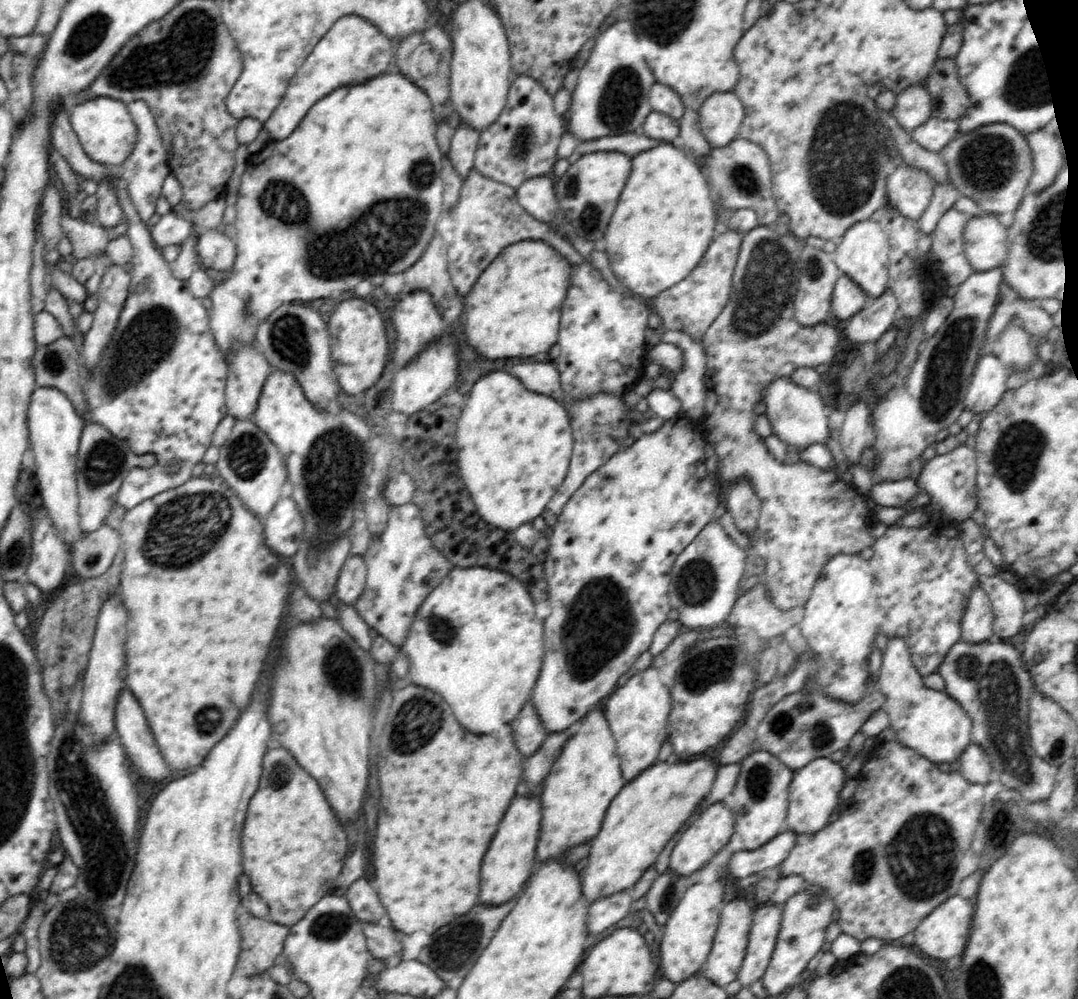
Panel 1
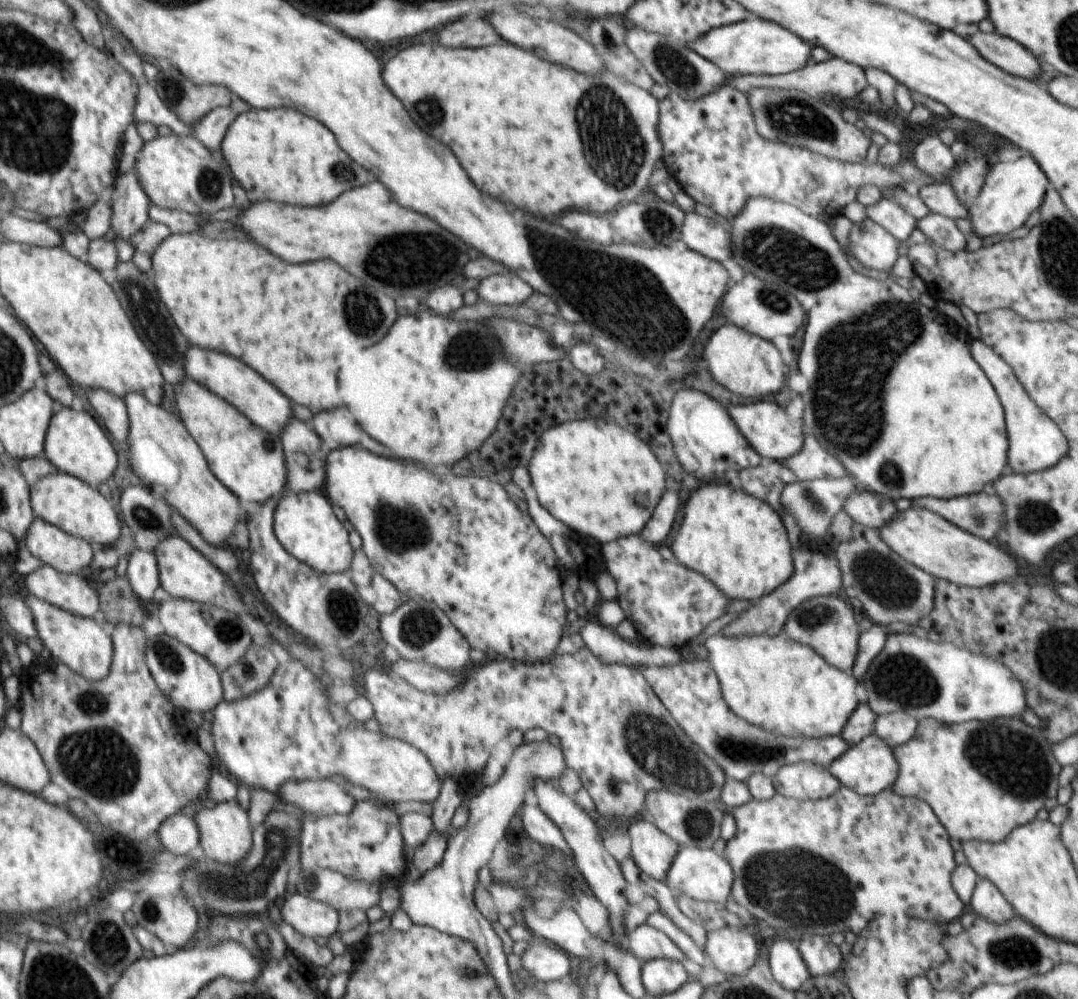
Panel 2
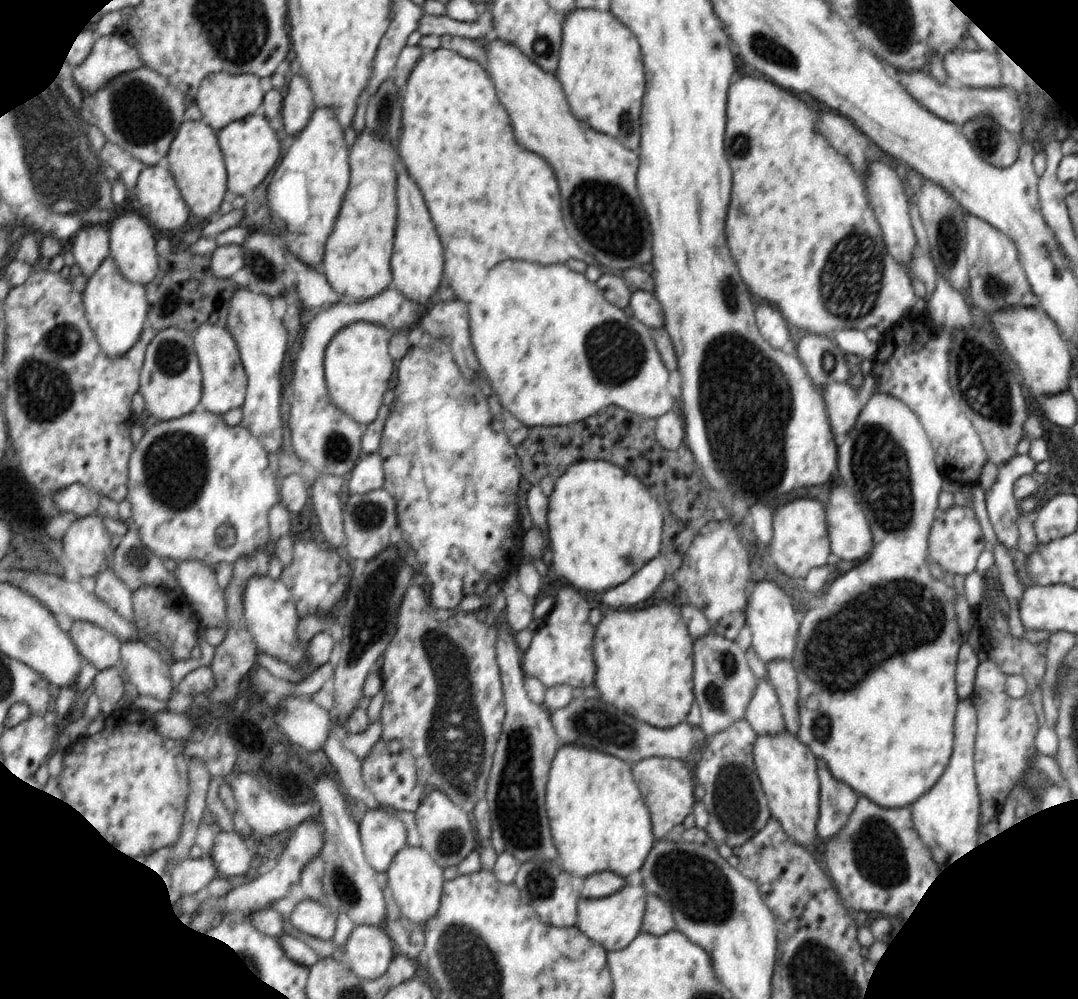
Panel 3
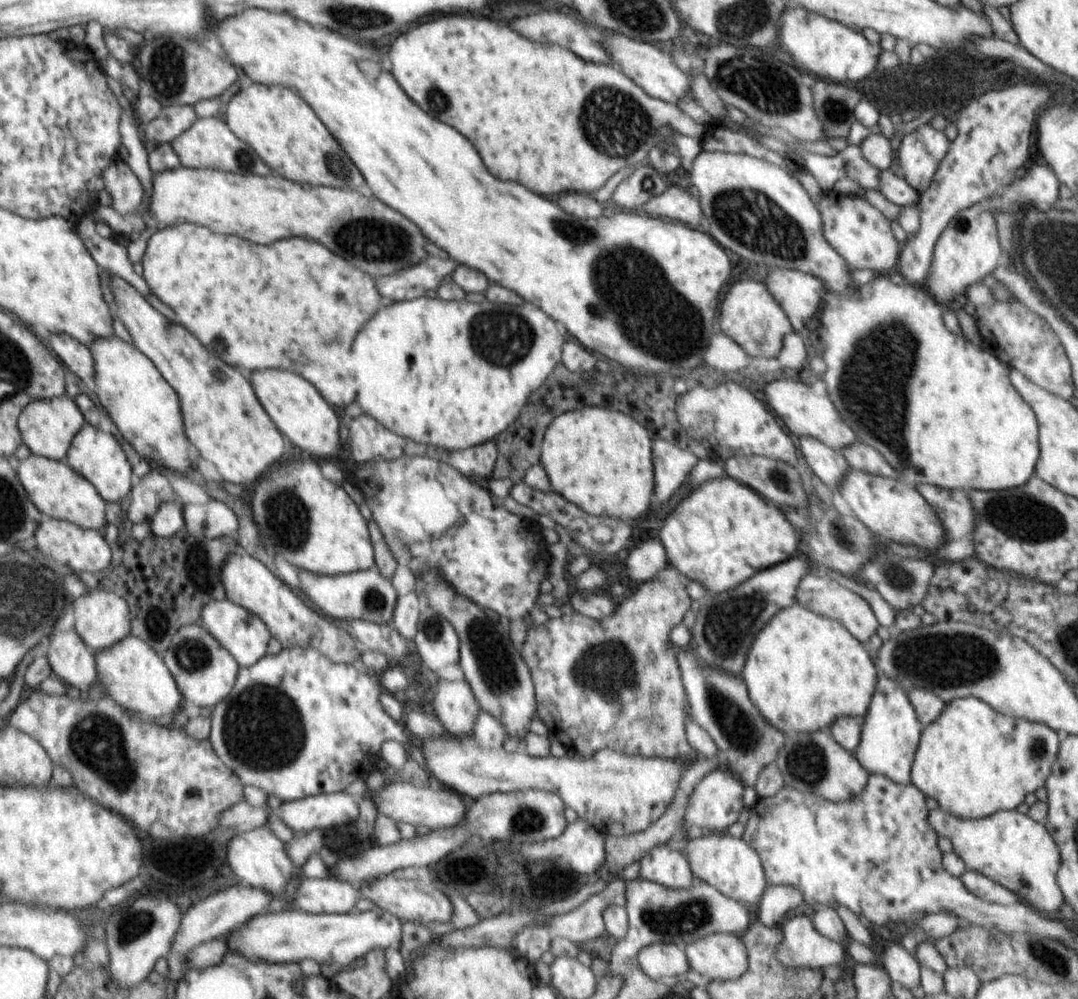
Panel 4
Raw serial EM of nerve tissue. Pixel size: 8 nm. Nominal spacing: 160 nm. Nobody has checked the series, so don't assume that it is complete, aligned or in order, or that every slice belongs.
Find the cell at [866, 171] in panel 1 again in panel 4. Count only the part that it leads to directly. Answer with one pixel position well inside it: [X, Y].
[876, 852]

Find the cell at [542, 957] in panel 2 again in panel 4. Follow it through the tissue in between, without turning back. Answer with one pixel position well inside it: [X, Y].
[574, 981]

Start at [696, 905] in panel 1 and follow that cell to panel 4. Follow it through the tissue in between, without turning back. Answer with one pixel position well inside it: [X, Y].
[56, 487]

